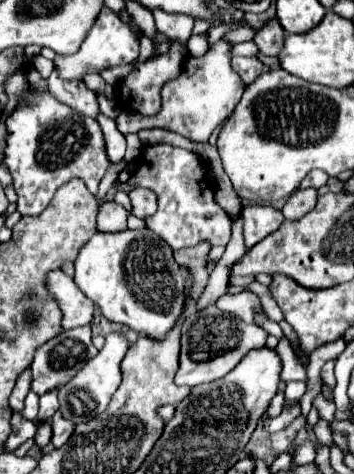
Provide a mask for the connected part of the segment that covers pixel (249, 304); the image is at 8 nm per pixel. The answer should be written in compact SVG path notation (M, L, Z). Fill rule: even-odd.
M238 292L234 296L220 296L216 304L218 308L224 308L226 312L234 312L240 318L246 318L248 322L254 320L254 310L262 310L260 300L254 292Z

